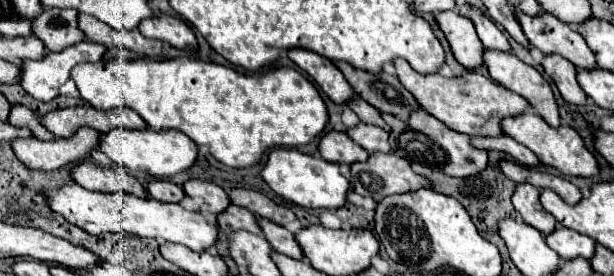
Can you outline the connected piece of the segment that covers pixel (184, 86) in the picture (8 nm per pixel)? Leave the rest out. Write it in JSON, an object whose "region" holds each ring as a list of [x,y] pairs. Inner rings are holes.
{"region":[[[176,56],[166,60],[152,58],[114,58],[100,64],[78,64],[72,68],[70,78],[76,82],[82,100],[96,110],[110,110],[118,106],[132,108],[152,130],[180,130],[192,142],[202,144],[222,164],[230,168],[248,168],[270,146],[302,146],[322,132],[328,120],[328,110],[316,90],[316,86],[294,68],[268,68],[262,72],[240,74],[228,66],[202,62],[192,56]]]}

